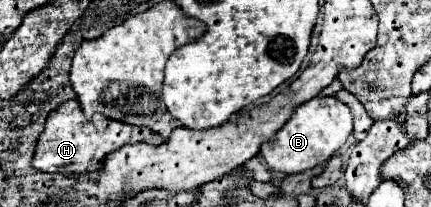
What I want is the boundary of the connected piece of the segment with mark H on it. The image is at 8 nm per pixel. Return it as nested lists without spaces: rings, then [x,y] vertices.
[[[64,101],[54,109],[44,123],[44,131],[40,133],[32,157],[32,167],[46,173],[84,173],[84,171],[98,171],[100,161],[122,145],[132,143],[162,143],[164,139],[150,131],[150,129],[138,129],[134,125],[122,125],[120,121],[110,121],[108,117],[94,115],[92,119],[84,119],[82,109],[78,101]]]

